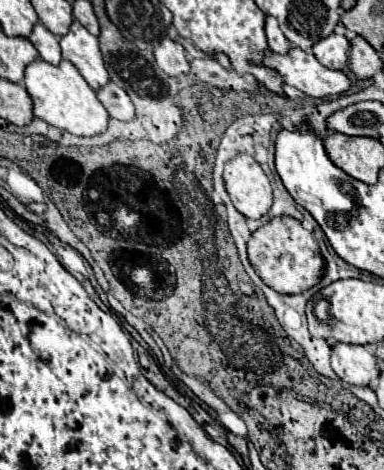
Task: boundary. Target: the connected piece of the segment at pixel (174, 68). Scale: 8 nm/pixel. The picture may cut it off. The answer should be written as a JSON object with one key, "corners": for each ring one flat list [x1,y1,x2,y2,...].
{"corners":[[163,37,159,47,155,49,155,61,167,75,187,75,189,73,189,61,185,55,185,49,181,43]]}

